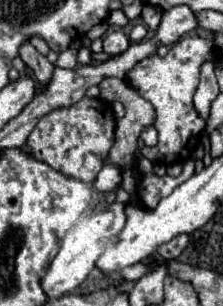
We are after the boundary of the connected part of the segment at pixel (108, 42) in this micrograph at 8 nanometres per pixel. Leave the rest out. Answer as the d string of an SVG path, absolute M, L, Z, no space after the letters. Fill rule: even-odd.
M116 31L116 33L104 35L104 49L102 51L108 55L118 55L118 53L126 51L128 45L130 45L128 37L122 31Z

